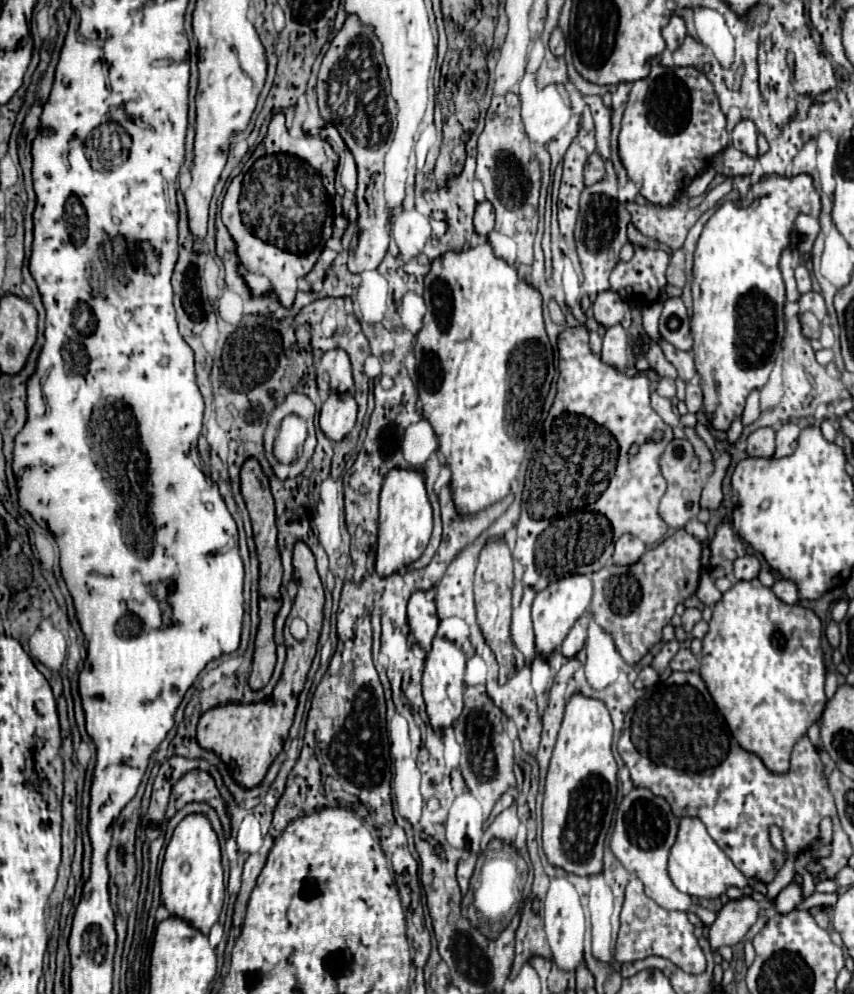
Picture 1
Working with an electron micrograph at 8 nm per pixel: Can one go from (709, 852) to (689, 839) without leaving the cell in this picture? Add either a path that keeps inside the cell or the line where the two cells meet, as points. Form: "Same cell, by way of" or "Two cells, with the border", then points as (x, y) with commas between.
Same cell, by way of (699, 846)

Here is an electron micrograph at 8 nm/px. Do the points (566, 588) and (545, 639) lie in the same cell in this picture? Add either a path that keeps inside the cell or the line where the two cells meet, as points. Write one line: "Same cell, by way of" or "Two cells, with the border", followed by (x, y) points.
Same cell, by way of (552, 614)

